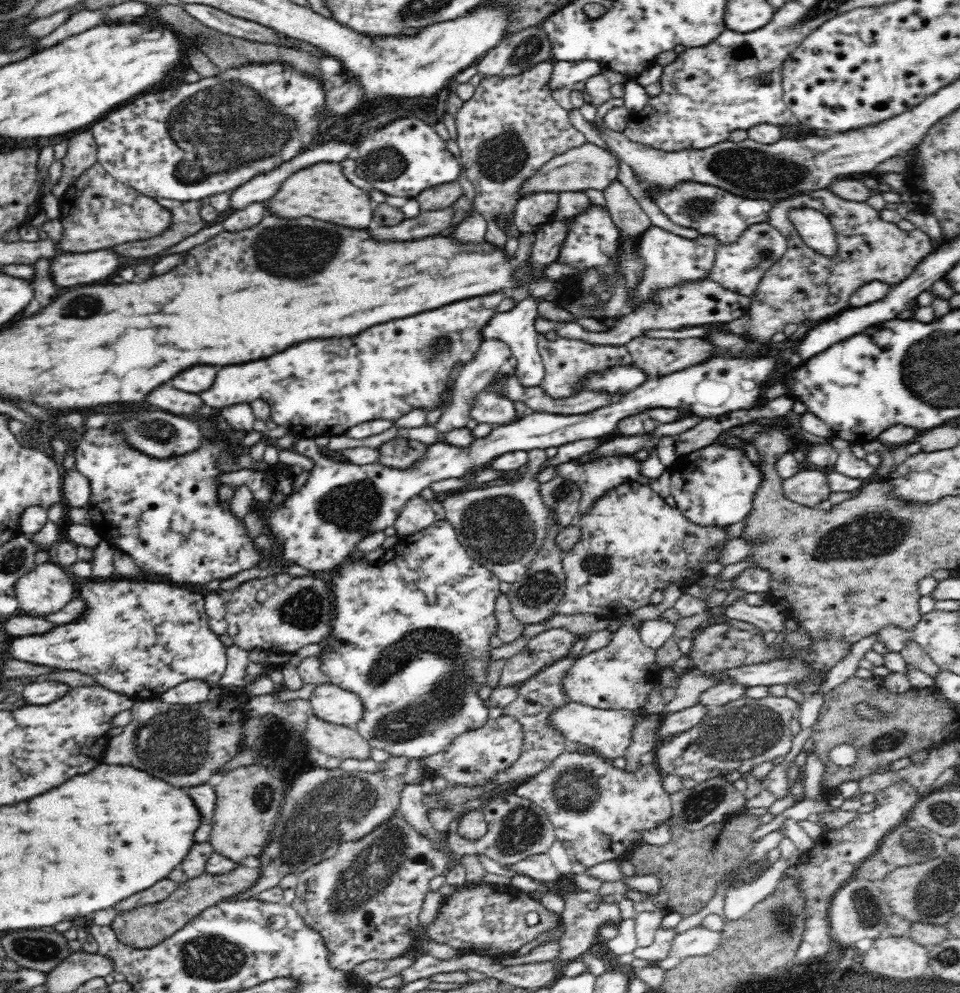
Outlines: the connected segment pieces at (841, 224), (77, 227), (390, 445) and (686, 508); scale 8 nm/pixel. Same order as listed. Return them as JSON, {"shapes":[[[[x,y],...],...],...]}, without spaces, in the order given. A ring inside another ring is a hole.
{"shapes":[[[[829,188],[798,195],[788,200],[776,201],[771,205],[769,223],[787,238],[788,248],[784,256],[766,272],[752,296],[753,300],[749,309],[745,332],[752,341],[756,341],[756,343],[764,346],[768,346],[771,343],[771,338],[774,334],[782,333],[783,328],[787,324],[798,324],[806,321],[818,324],[849,309],[850,298],[864,284],[874,280],[887,283],[890,286],[900,284],[910,273],[914,272],[918,262],[934,250],[932,238],[925,232],[918,229],[905,232],[898,228],[896,223],[889,223],[882,219],[879,211],[866,204],[866,201],[854,202],[844,200],[834,195]],[[792,208],[813,208],[828,217],[828,220],[830,220],[834,227],[837,243],[839,244],[837,257],[830,259],[816,253],[814,249],[806,245],[798,234],[796,227],[794,227],[794,224],[788,218],[788,210],[792,210]]],[[[98,162],[84,170],[64,192],[59,194],[59,208],[59,252],[87,253],[110,249],[130,241],[153,239],[169,231],[173,223],[173,213],[170,209],[160,205],[154,197],[144,196],[136,189],[119,183]]],[[[397,436],[392,441],[379,446],[379,462],[392,468],[408,468],[422,458],[426,452],[423,442]]],[[[720,444],[676,459],[668,471],[671,474],[671,495],[677,509],[698,527],[726,528],[744,521],[752,508],[753,496],[763,480],[759,466],[744,455],[744,450]]]]}

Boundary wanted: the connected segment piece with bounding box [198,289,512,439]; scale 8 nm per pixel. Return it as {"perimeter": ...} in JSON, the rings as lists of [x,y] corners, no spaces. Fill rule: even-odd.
{"perimeter":[[[508,290],[495,291],[486,296],[474,296],[470,300],[446,304],[441,308],[420,312],[414,316],[386,320],[360,332],[356,336],[344,336],[337,340],[308,340],[290,346],[266,360],[254,360],[248,364],[222,366],[216,382],[200,392],[204,405],[222,410],[225,407],[264,398],[270,405],[270,420],[278,424],[278,433],[288,431],[298,439],[315,436],[340,436],[348,428],[372,420],[396,421],[415,409],[435,409],[443,401],[450,370],[456,362],[467,363],[483,342],[481,331],[497,314],[497,307],[508,300]]]}

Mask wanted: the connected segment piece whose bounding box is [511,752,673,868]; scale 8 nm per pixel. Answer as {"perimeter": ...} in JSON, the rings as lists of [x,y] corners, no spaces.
{"perimeter":[[[564,752],[561,756],[558,756],[554,762],[546,768],[546,770],[542,770],[538,775],[529,778],[525,782],[521,782],[514,786],[511,792],[522,799],[528,799],[537,804],[539,807],[542,807],[543,810],[548,815],[548,819],[550,823],[554,826],[555,829],[555,837],[558,840],[568,840],[568,842],[572,842],[573,847],[570,849],[572,853],[572,857],[576,857],[578,861],[582,862],[586,868],[592,868],[592,866],[596,866],[596,864],[600,864],[600,862],[606,862],[606,860],[612,861],[624,861],[632,856],[632,852],[640,846],[642,840],[640,840],[640,834],[636,833],[642,829],[652,829],[655,828],[658,822],[662,822],[664,824],[668,824],[668,822],[672,821],[673,813],[672,813],[672,805],[670,805],[670,797],[662,788],[662,779],[659,769],[655,764],[642,764],[642,768],[636,772],[636,774],[628,774],[624,770],[620,770],[620,768],[614,768],[611,761],[606,758],[596,758],[596,756],[588,756],[588,754],[580,754],[578,752]]]}

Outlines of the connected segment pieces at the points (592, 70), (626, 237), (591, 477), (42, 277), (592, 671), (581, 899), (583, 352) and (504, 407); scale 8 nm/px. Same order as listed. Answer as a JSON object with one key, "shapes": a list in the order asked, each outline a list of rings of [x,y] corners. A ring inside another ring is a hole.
{"shapes":[[[[583,60],[580,62],[553,61],[553,70],[546,82],[548,91],[553,94],[560,89],[568,89],[576,82],[587,80],[591,76],[601,72],[603,67],[594,60]]],[[[614,178],[602,192],[606,201],[605,206],[621,232],[619,261],[628,279],[628,285],[634,289],[643,272],[642,263],[634,253],[634,244],[638,236],[652,226],[652,222],[619,179]]],[[[609,456],[584,464],[568,461],[555,466],[554,476],[562,477],[578,487],[579,514],[584,514],[609,490],[621,484],[639,482],[644,477],[641,463],[634,456]]],[[[38,258],[38,261],[33,266],[36,269],[36,282],[32,285],[33,298],[30,304],[28,304],[28,307],[23,311],[24,316],[32,316],[32,314],[38,313],[42,308],[51,304],[66,291],[59,288],[51,280],[48,258]]],[[[632,613],[618,619],[619,627],[608,646],[575,656],[572,666],[562,676],[560,688],[567,702],[594,708],[636,711],[646,702],[650,690],[658,684],[662,667],[656,664],[655,650],[642,642],[636,626],[638,619]]],[[[568,890],[561,893],[564,899],[564,910],[560,912],[560,917],[565,928],[565,933],[558,941],[558,954],[556,958],[549,959],[556,964],[565,965],[574,961],[580,954],[588,951],[598,940],[597,930],[603,923],[610,920],[621,920],[618,901],[614,903],[606,903],[600,901],[600,896],[596,893],[582,891],[582,890]],[[598,901],[599,905],[594,910],[589,910],[586,907],[588,902]]],[[[544,335],[538,336],[538,351],[540,351],[544,366],[545,375],[539,384],[548,396],[552,398],[566,398],[575,395],[574,386],[590,372],[600,372],[604,368],[621,364],[633,364],[632,355],[628,353],[626,346],[593,346],[582,342],[582,340],[567,340],[558,338],[554,342],[547,340]]],[[[488,391],[478,393],[474,404],[472,418],[478,423],[504,426],[520,420],[517,418],[517,409],[514,404],[494,393],[488,393]]]]}

